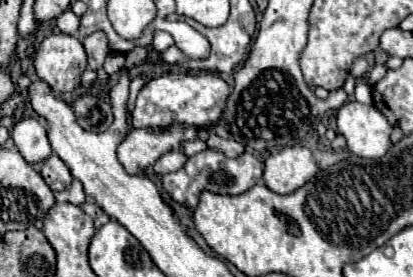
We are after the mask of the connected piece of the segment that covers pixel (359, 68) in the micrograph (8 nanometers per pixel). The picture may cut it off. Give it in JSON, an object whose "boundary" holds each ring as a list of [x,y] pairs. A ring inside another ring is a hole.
{"boundary":[[[360,56],[354,60],[352,63],[351,69],[349,70],[349,73],[355,77],[363,77],[368,73],[369,70],[369,64],[366,61],[366,59],[363,56]]]}

